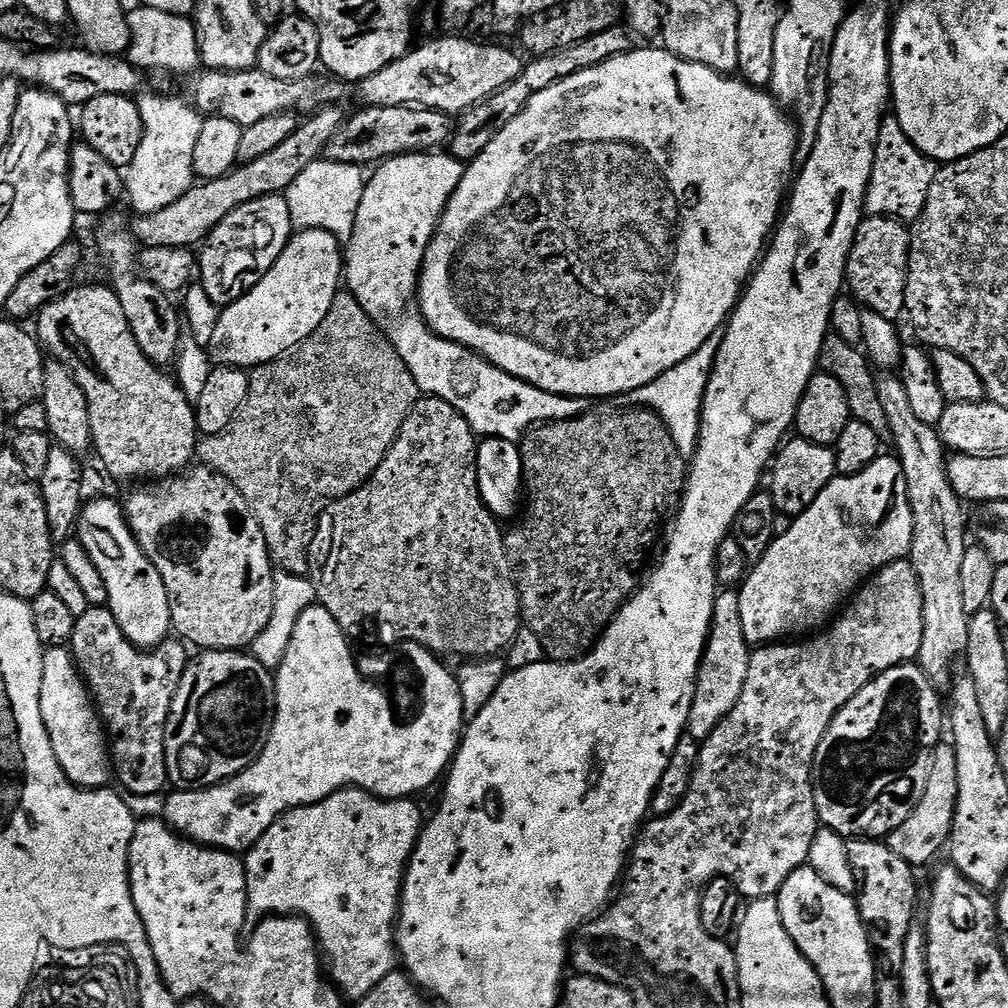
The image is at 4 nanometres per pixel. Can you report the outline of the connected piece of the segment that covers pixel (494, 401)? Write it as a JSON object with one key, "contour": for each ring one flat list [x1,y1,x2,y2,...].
{"contour":[[446,152,408,153,383,161,364,185,361,205,358,206,355,218,354,234,346,244,346,263,342,268,342,276,346,281,347,291,352,292,354,298,358,298,362,310,366,310,373,322,380,325,381,332,388,337,394,350,398,350,402,362,410,366,410,374,414,374,414,382,418,382,424,396,436,396,458,409,477,437,516,442,525,432,541,424,568,420,571,416,579,416,589,411,589,401,547,392,498,370,476,352,436,335,419,311,412,309,411,312,408,309,411,304,413,307,414,297,418,292,420,268,424,265,428,244,436,233,441,215,446,210,454,190,458,190,462,182,465,167,465,161,457,160]]}

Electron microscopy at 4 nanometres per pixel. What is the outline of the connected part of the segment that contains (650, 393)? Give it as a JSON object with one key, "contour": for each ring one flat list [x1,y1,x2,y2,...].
{"contour":[[712,336,706,342,702,342,702,346,698,346,698,350,690,354,690,358,678,362,678,366,666,370,666,374,654,378,630,396,633,405,651,408,659,414,674,438,674,446,678,446,678,450,686,458,695,456,696,444,700,441,700,411,704,405,704,395,712,377,712,367,719,349,720,336]]}

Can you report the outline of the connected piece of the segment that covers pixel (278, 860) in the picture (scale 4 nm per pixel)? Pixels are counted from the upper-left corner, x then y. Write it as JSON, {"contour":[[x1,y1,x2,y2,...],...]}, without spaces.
{"contour":[[343,788,341,792,330,794,330,798,322,802,295,808,285,816,279,816,270,826,270,830,266,830,266,834,262,834,262,838,258,838,255,846,243,857,245,873,242,879,246,885,247,919,249,916,252,922,259,922,270,916,298,916,307,920,312,926,312,931,316,933,318,947,326,961,331,983,352,1002,366,998,366,994,370,994,370,990,374,990,374,986,378,986,378,982,382,982,382,978,386,978,386,974,393,972,398,964,396,918,400,914,400,891,404,885,404,871,408,869,408,860,416,849,416,843,422,831,420,808,415,804,416,802,412,798,379,800,376,796,363,792,361,788]]}

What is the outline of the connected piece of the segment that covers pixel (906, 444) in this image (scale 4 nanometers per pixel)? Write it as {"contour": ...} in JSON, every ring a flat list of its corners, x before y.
{"contour":[[888,374,877,379,878,402,882,402,882,410,886,410,888,419,887,435,896,443,894,449,902,466,902,474,906,478,906,494,912,511,912,550,910,559,918,574,918,582,922,586,922,646,918,663,920,669,930,678,937,690,944,690,954,679,952,667,956,659,963,657,968,651,968,621,970,617,962,606,962,558,966,541,964,541,964,508,960,497,954,494,954,486,950,486,948,477,948,459,946,449,940,440,939,431,933,425,921,422,910,406,910,397,906,395,906,386,899,375]]}

